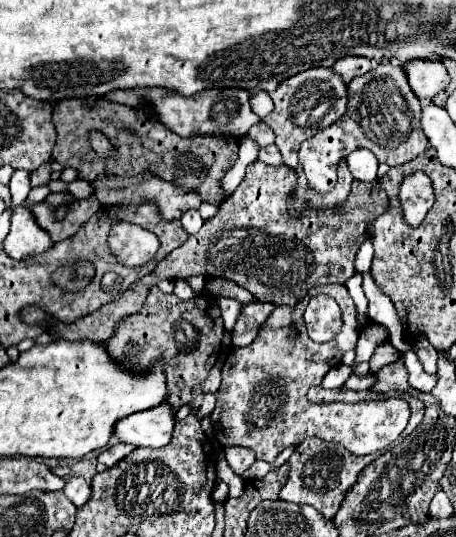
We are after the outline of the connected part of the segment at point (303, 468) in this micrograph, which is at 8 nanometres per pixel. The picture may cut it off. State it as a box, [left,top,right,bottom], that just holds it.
[279,438,382,520]

